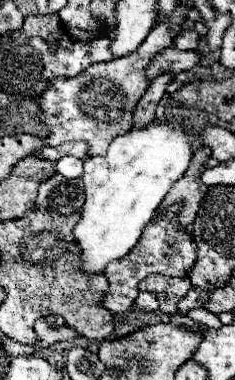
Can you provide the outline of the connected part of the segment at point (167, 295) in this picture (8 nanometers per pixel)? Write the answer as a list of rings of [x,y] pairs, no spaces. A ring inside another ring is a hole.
[[[153,273],[149,275],[149,279],[143,279],[143,283],[139,283],[139,291],[153,291],[153,293],[159,293],[159,303],[161,303],[161,311],[167,313],[167,315],[173,315],[177,313],[177,301],[181,297],[187,295],[187,291],[191,289],[191,283],[189,283],[189,277],[183,275],[183,277],[169,277],[169,275],[159,275],[159,273]]]

